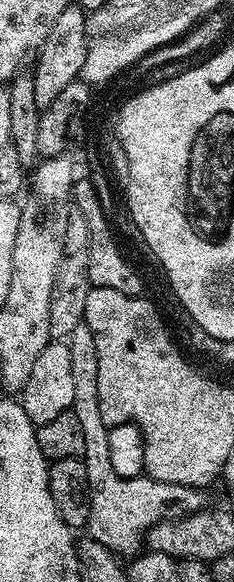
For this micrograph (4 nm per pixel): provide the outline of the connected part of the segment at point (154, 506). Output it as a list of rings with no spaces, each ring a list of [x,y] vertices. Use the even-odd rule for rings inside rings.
[[[82,322],[74,333],[68,335],[66,342],[74,373],[71,411],[82,424],[82,438],[86,441],[82,458],[86,465],[86,477],[90,477],[90,517],[86,535],[117,557],[132,557],[145,546],[148,530],[154,525],[164,519],[180,519],[183,515],[201,510],[205,506],[205,492],[147,477],[123,479],[114,473],[114,468],[110,466],[109,427],[102,421],[102,409],[98,409],[98,349],[94,349],[94,333],[90,333]]]

